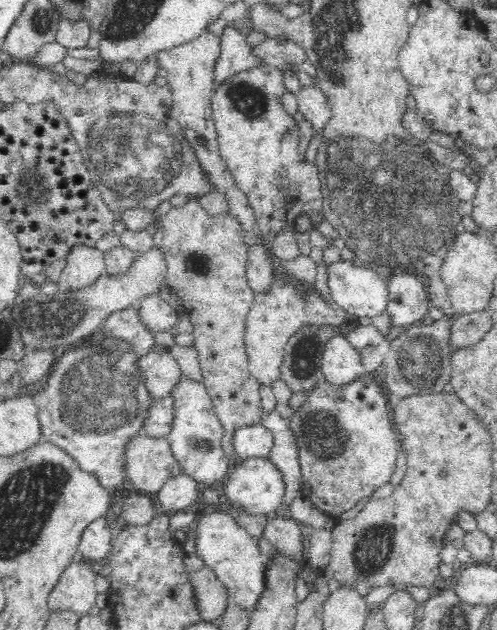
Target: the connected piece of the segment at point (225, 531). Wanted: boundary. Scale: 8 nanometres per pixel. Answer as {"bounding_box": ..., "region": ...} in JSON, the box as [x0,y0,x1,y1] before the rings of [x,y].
{"bounding_box":[188,508,265,611],"region":[[[224,508],[216,513],[197,515],[188,533],[196,539],[196,555],[212,568],[216,577],[228,590],[233,602],[249,611],[256,607],[257,600],[264,589],[265,566],[257,539],[243,529],[236,521],[232,511]]]}

